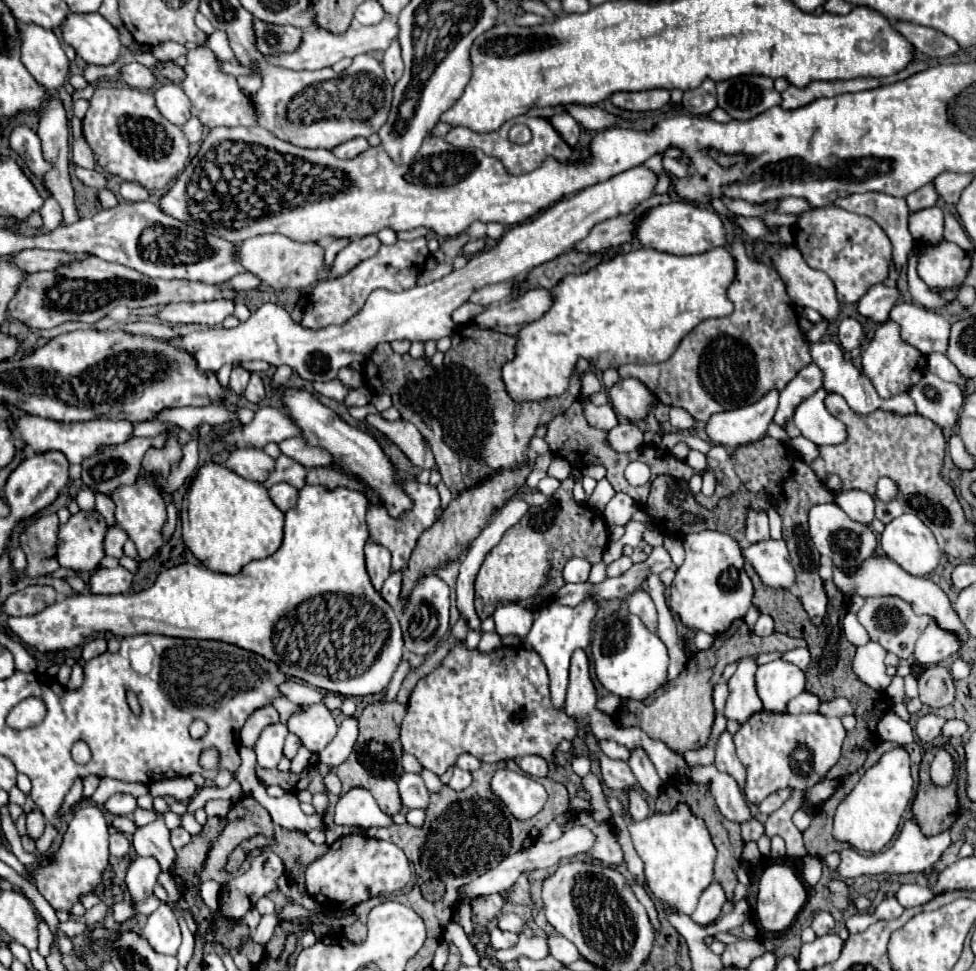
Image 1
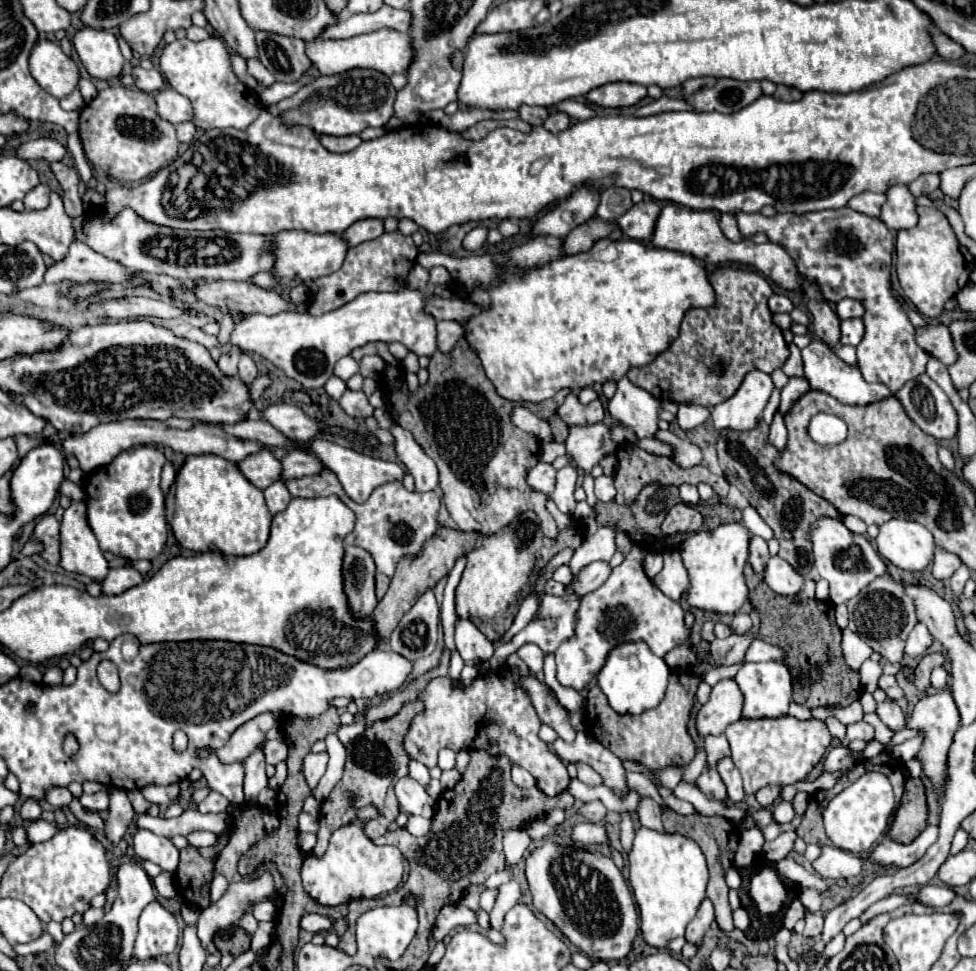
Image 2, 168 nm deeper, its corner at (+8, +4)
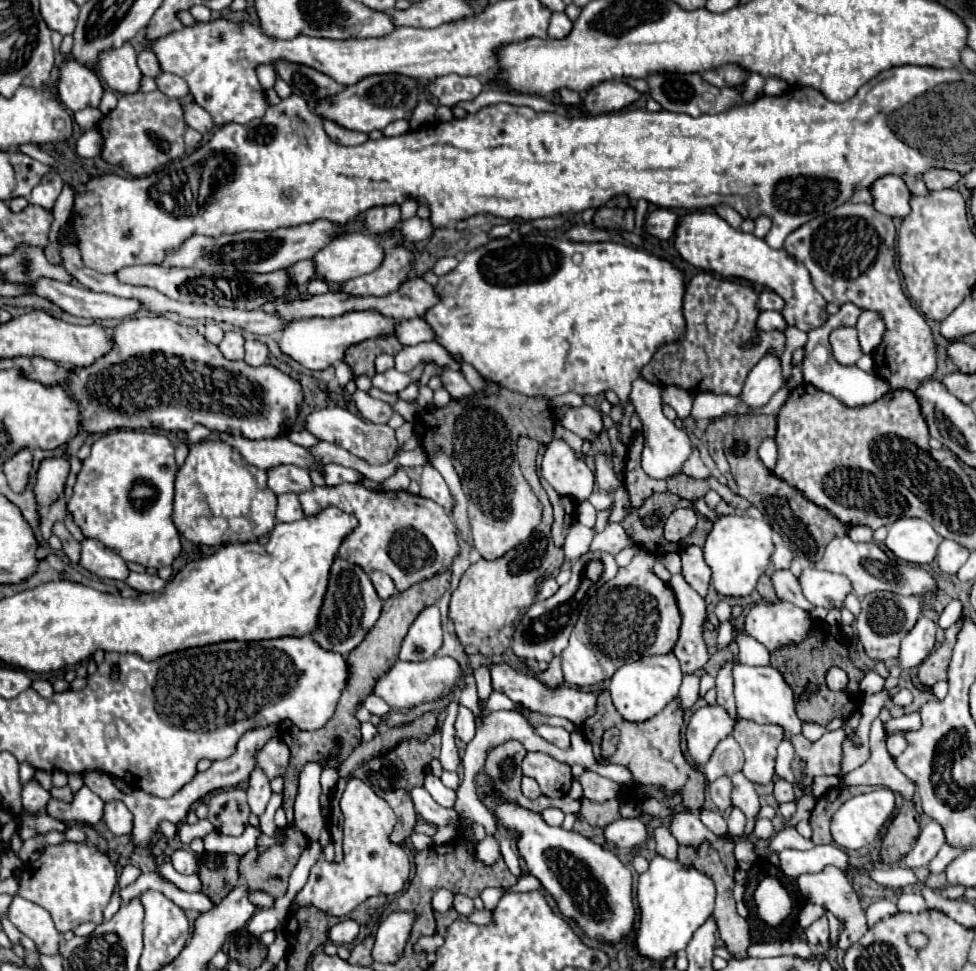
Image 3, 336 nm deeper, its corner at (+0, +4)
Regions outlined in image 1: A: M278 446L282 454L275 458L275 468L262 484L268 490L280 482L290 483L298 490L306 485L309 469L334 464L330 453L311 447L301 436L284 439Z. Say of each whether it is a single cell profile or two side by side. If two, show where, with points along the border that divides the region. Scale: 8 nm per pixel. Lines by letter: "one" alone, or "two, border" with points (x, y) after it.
A: two, border (281, 454), (286, 454), (308, 469)

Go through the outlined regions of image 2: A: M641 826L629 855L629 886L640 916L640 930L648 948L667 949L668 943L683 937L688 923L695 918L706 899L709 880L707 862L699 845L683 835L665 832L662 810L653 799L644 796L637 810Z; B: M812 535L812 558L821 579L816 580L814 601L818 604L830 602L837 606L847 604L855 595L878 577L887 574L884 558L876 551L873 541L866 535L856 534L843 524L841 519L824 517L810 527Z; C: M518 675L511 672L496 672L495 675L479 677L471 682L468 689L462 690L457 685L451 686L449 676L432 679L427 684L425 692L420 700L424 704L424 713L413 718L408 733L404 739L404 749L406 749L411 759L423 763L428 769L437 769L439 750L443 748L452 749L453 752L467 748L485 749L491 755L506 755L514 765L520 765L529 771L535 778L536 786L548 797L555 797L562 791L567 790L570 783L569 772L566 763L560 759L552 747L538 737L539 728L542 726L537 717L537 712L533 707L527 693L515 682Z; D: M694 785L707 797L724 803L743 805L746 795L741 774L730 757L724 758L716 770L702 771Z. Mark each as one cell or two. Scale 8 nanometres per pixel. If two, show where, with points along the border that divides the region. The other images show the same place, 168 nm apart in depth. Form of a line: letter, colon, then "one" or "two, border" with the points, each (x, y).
A: two, border (642, 826), (660, 833), (666, 832)
B: two, border (821, 579), (823, 578), (829, 587), (829, 601)
C: one
D: two, border (716, 769), (725, 787), (727, 802)

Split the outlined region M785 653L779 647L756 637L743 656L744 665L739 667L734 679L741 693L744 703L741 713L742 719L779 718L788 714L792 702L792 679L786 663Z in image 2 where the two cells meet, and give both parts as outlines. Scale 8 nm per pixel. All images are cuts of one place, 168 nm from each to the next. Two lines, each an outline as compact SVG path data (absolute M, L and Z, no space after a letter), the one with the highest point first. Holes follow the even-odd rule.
M756 637L743 656L744 663L781 661L784 662L785 653L779 647L771 646L769 643Z
M781 661L750 662L739 667L733 677L741 693L744 703L742 719L779 718L788 714L792 702L792 679L786 663Z

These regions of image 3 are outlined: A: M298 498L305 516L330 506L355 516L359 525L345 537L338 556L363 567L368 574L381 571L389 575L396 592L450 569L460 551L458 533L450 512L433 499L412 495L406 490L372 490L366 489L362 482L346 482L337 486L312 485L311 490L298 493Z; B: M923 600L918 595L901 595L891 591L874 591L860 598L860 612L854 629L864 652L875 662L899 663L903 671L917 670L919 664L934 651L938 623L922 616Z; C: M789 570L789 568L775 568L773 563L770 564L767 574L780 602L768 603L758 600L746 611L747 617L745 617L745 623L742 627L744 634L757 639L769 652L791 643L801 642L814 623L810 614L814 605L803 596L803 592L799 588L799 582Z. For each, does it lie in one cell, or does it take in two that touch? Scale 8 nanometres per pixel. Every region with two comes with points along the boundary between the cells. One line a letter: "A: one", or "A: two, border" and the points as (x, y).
A: one
B: two, border (922, 616), (900, 641), (897, 662)
C: two, border (780, 600), (792, 602), (809, 612)

